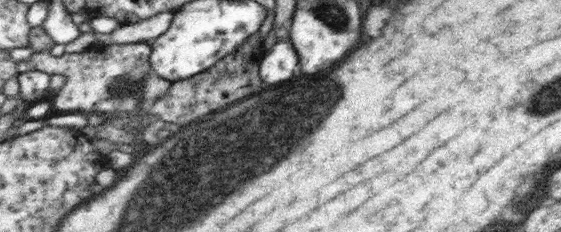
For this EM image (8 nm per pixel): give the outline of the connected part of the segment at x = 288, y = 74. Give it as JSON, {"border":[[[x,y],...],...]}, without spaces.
{"border":[[[288,39],[278,40],[259,63],[259,77],[264,84],[276,86],[294,77],[298,69],[298,57]]]}

